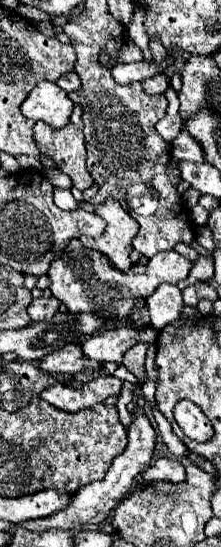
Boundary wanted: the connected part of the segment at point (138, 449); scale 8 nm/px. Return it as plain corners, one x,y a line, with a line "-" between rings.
141,399
137,403
137,411
133,415
133,423
131,423
131,431
129,431
129,443
125,447
125,451
121,455
117,455
117,459
113,459
107,475
103,481
97,483
89,483
85,487
81,487
81,491
77,491
77,495
71,497
69,505
63,511
57,511
45,519
33,519
29,523
21,523
25,529
31,531
49,531
49,529
73,529
77,525
89,525
89,523
103,523
111,511
121,503
121,499
127,495
127,491
133,487
135,477
139,473
143,473
153,457
153,449
155,449
155,429
151,427
147,415
145,415
145,399

